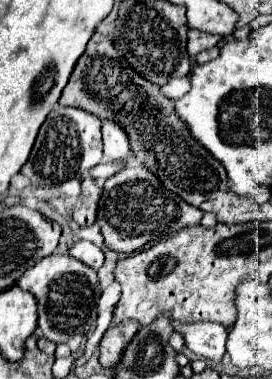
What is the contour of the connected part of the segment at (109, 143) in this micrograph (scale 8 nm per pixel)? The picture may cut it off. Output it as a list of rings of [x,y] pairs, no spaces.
[[[103,120],[103,152],[105,160],[117,162],[129,158],[129,140],[121,126],[111,120]]]

